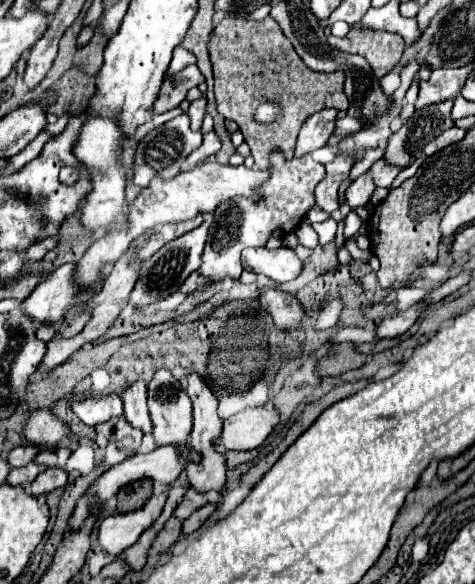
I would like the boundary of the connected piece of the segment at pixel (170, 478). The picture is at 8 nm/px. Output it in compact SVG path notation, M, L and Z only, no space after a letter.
M168 445L168 447L156 447L156 449L150 451L150 453L136 453L136 455L128 457L128 459L124 459L122 463L114 465L112 469L104 471L104 473L88 487L88 491L80 497L80 501L78 501L78 505L76 505L76 509L74 509L74 513L72 513L70 519L68 519L68 527L72 527L72 531L80 529L80 527L84 525L84 521L86 521L90 515L94 515L96 507L98 507L98 509L104 507L106 501L108 501L110 497L114 497L120 487L124 487L124 485L128 485L128 483L132 483L132 481L150 479L150 481L160 483L160 485L172 485L172 483L180 477L180 473L182 473L186 461L188 461L190 457L192 457L194 461L198 459L198 455L196 455L196 453L190 453L188 447L182 447L182 455L178 455L178 447L172 447L172 445Z

